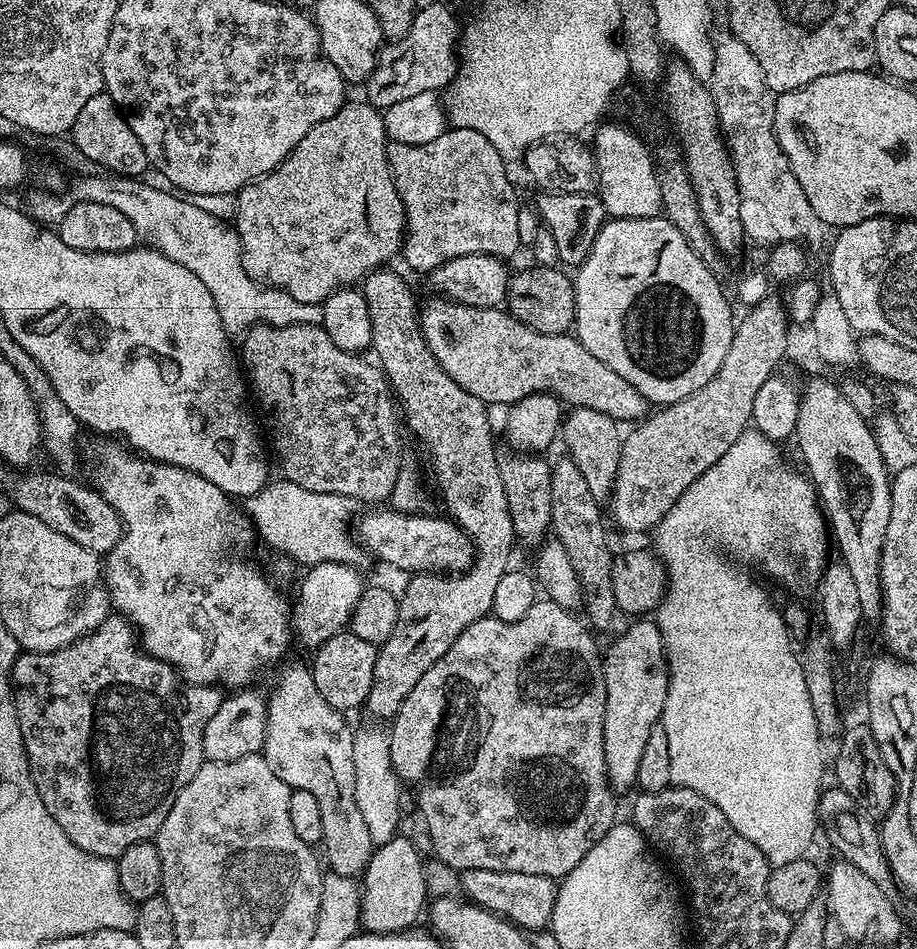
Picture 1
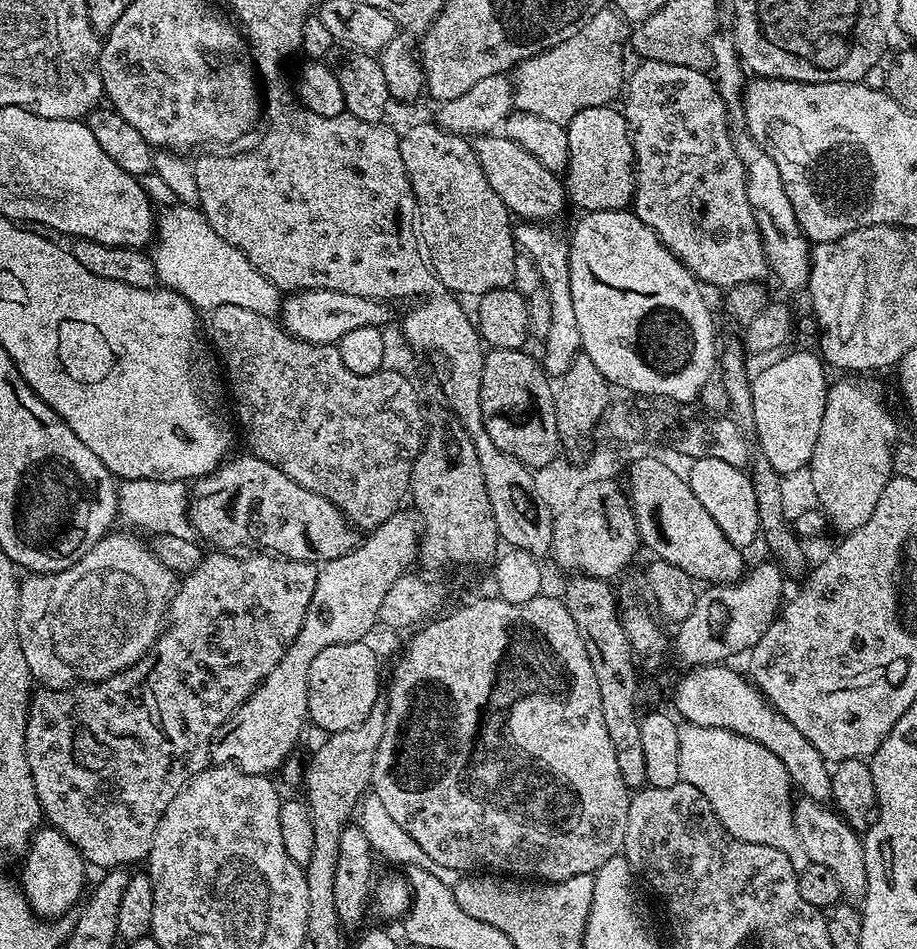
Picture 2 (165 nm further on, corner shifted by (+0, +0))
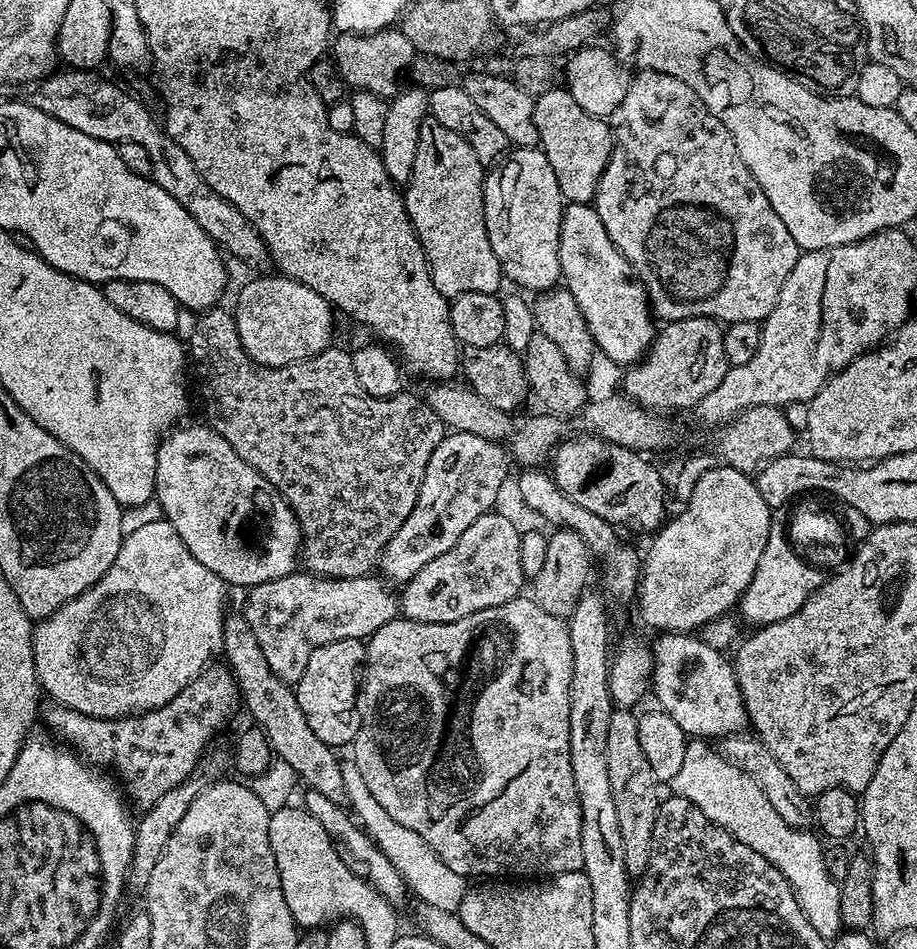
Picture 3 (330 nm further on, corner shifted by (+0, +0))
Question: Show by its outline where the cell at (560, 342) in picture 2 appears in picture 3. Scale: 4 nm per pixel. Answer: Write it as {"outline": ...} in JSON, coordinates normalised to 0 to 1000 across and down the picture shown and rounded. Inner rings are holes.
{"outline":[[[587,154],[559,155],[529,184],[528,229],[534,260],[543,272],[546,288],[579,310],[598,308],[612,298],[609,255],[616,218],[609,187]]]}

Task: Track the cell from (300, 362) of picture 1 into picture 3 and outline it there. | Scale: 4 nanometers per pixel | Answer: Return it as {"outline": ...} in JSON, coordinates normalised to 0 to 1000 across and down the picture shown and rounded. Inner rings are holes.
{"outline":[[[244,322],[228,325],[226,329],[217,330],[213,337],[214,342],[210,344],[205,358],[203,357],[203,371],[208,383],[209,379],[214,383],[214,396],[218,399],[218,417],[222,420],[221,442],[227,450],[242,457],[246,466],[251,466],[255,478],[260,478],[264,487],[273,487],[273,491],[277,491],[277,495],[281,495],[286,504],[293,506],[310,522],[310,528],[318,534],[318,541],[323,543],[323,549],[327,552],[330,597],[346,607],[356,607],[359,611],[381,611],[387,607],[402,606],[409,600],[406,597],[411,597],[414,585],[419,583],[425,567],[434,563],[434,554],[438,554],[438,550],[447,546],[447,537],[451,537],[456,529],[460,504],[465,499],[465,487],[469,487],[469,478],[473,478],[478,466],[482,466],[486,458],[484,446],[478,440],[478,436],[473,436],[471,429],[457,416],[448,417],[445,411],[437,411],[425,419],[408,419],[399,415],[399,411],[395,411],[394,405],[390,404],[390,397],[386,395],[383,370],[374,371],[373,368],[366,367],[368,365],[359,365],[356,370],[336,379],[296,388],[278,384],[270,376],[260,356],[256,332],[250,326],[248,329]]]}

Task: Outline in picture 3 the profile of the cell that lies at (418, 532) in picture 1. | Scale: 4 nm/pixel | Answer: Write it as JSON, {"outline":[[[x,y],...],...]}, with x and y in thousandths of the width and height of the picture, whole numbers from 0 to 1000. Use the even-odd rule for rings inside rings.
{"outline":[[[226,446],[209,447],[206,451],[189,450],[176,463],[174,473],[170,479],[170,516],[168,519],[169,530],[174,530],[178,547],[184,548],[190,554],[190,558],[194,558],[194,567],[198,567],[198,571],[203,571],[203,580],[207,580],[207,584],[212,584],[212,588],[216,588],[216,592],[220,592],[220,596],[225,596],[225,601],[229,601],[233,605],[238,605],[238,609],[244,611],[245,616],[263,622],[276,620],[279,615],[286,613],[294,613],[299,609],[308,609],[314,607],[317,603],[324,602],[325,587],[329,582],[329,566],[327,563],[327,552],[323,549],[323,543],[318,541],[318,534],[310,528],[310,522],[304,518],[290,504],[286,504],[286,499],[281,499],[281,495],[277,495],[277,491],[273,491],[273,487],[264,487],[264,483],[260,483],[260,478],[255,478],[255,474],[251,470],[251,466],[246,466],[246,462],[242,462],[242,457],[238,457]]]}

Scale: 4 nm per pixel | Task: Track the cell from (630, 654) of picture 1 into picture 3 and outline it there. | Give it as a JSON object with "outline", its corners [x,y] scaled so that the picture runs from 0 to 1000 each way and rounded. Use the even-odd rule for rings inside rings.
{"outline":[[[843,550],[838,560],[835,575],[831,580],[831,588],[827,588],[827,601],[822,601],[822,609],[807,628],[805,645],[808,645],[820,660],[832,660],[853,655],[853,651],[862,651],[889,626],[901,610],[893,597],[878,591],[877,587],[865,577],[859,569],[856,553]]]}

